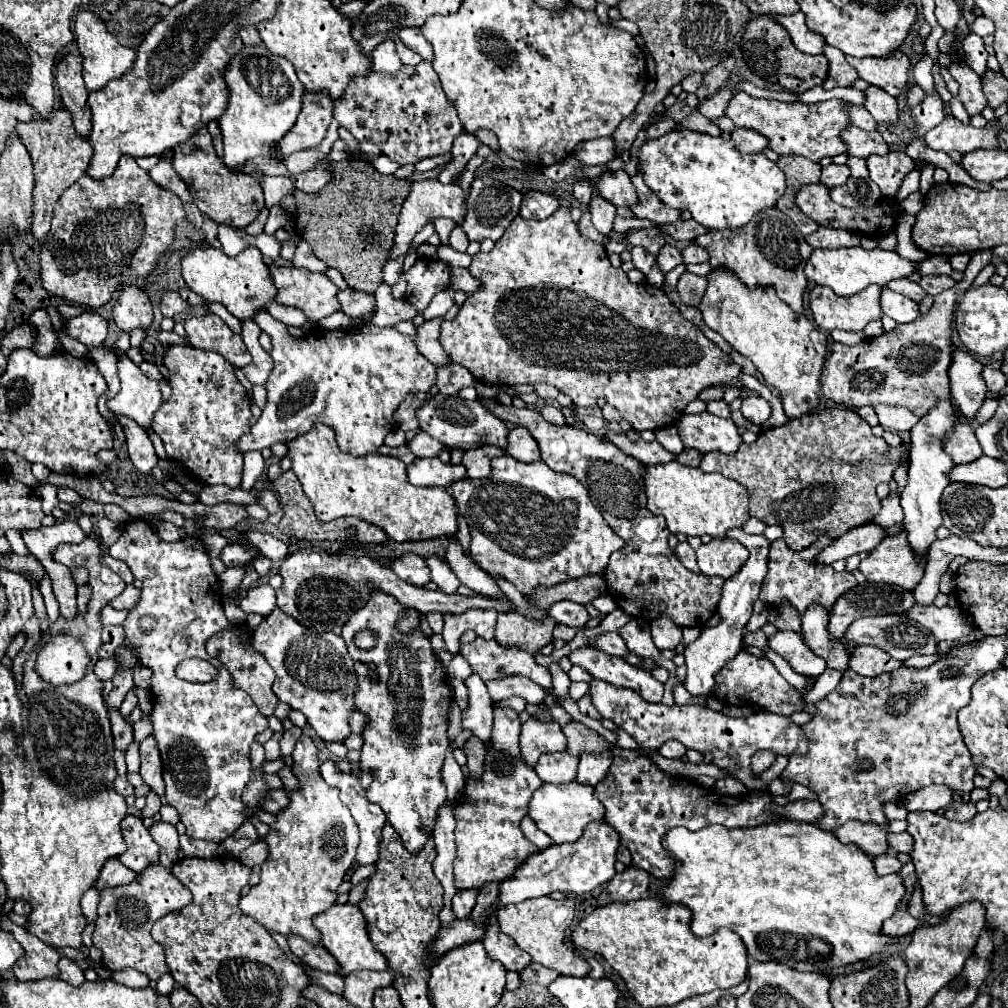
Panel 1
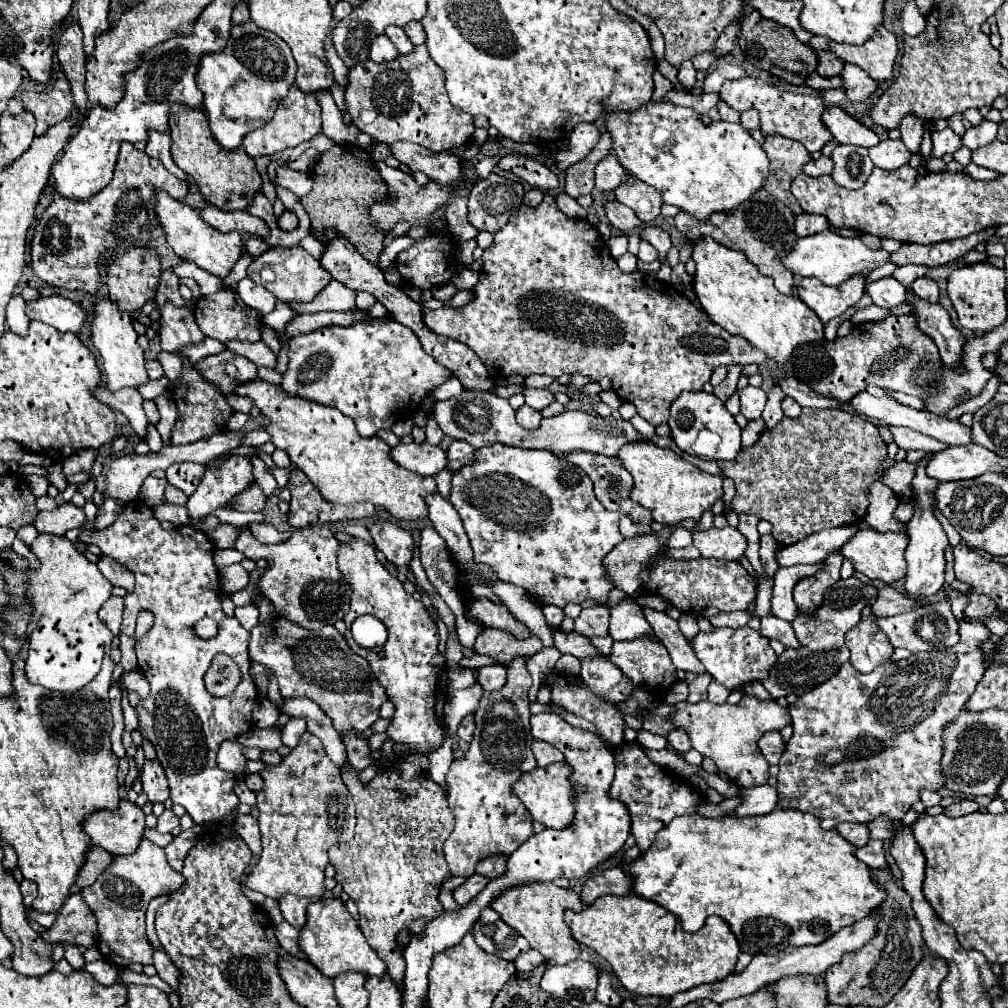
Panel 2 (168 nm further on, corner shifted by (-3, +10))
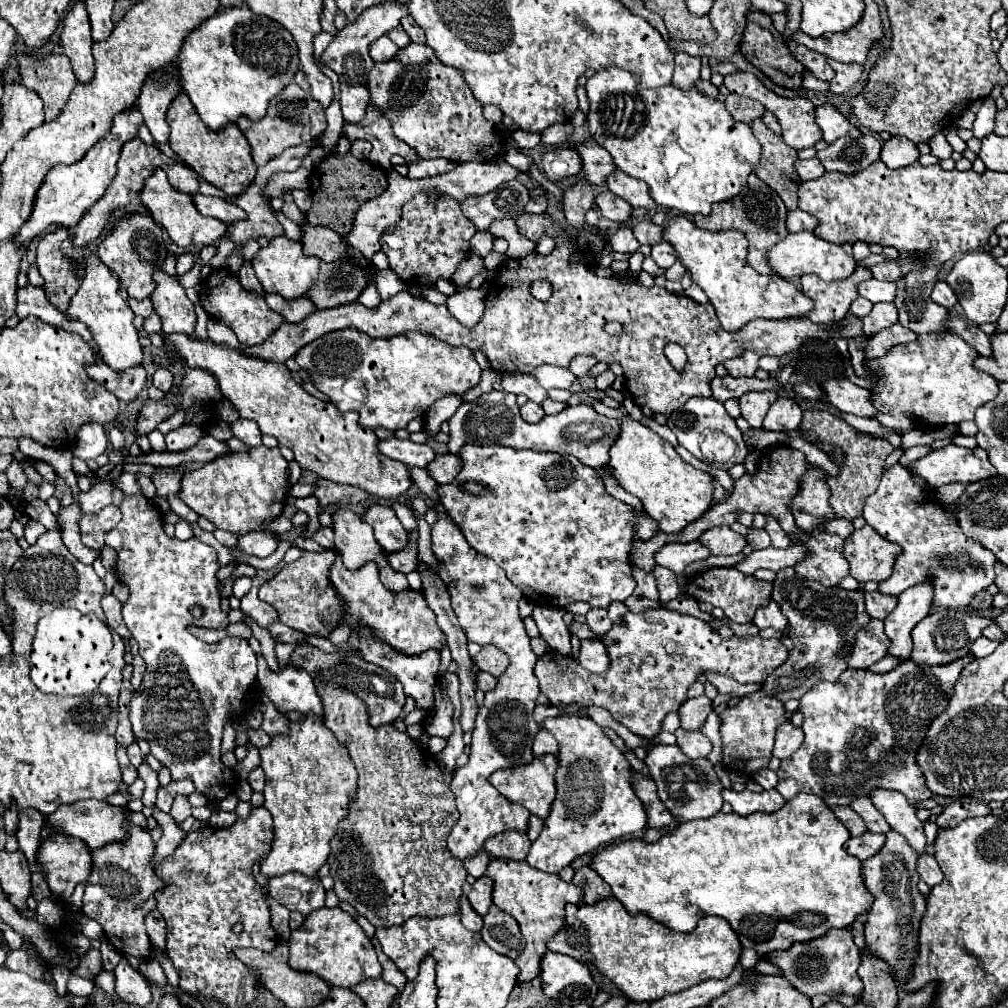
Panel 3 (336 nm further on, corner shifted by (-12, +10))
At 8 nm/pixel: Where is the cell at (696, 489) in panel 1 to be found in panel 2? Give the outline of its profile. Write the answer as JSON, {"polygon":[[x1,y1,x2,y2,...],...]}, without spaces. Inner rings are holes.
{"polygon":[[629,442,619,452,617,458,621,466,633,476,631,500,639,502,643,508,651,510,653,520,659,524,677,524,685,518,699,520,701,514,723,496,723,480,711,476,691,462,677,456,671,448,659,448,653,442]]}

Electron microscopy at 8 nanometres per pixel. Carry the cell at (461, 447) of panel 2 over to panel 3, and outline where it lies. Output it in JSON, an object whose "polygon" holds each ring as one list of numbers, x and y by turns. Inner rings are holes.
{"polygon":[[442,454,428,464,428,474,440,484,450,484,460,470,462,470,462,460,458,460,458,454]]}

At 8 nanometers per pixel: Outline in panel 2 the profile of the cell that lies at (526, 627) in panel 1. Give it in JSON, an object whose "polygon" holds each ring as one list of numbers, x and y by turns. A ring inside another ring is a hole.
{"polygon":[[485,628,483,632,479,632,479,636,475,640,477,654,491,656,497,664,503,664,503,666,507,666,513,660,513,656,531,658,541,648,543,648,543,644,537,636,531,636,527,640,517,640,509,632,497,630,497,628]]}

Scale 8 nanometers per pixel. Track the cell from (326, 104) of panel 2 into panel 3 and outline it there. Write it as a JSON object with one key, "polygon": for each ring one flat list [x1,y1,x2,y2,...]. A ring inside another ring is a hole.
{"polygon":[[368,106,362,122,358,122,358,124,344,122,342,130,350,142,368,140,372,144,372,152,368,158,372,164,376,164,382,170,388,168,388,160,392,154,400,154,406,162,420,162,418,152,414,152,406,142,402,142,394,136,390,122,382,116,380,110,374,110]]}

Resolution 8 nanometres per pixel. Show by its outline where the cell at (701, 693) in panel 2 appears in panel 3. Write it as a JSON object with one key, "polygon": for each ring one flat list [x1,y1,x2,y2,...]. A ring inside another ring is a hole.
{"polygon":[[698,696,698,698,686,700,682,704,682,708,680,708,682,728,686,728,686,730,698,730,712,710,714,710,712,708,712,700,708,696]]}

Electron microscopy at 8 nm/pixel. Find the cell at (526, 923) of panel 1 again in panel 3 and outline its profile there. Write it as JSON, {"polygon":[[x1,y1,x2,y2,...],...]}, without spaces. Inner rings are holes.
{"polygon":[[492,860,488,864,486,876,494,880,494,904,516,918,516,922,520,924,522,936,526,938,526,948,514,962,520,968,518,980,528,982,536,978,540,972,538,964,542,960,542,954,548,950,546,948,548,940,562,930,564,918,566,918,564,906,568,902,578,902,578,904,584,902,582,890,574,886,572,882,560,880,560,876,556,874,546,874,542,870,528,866,526,862,514,862,514,860]]}

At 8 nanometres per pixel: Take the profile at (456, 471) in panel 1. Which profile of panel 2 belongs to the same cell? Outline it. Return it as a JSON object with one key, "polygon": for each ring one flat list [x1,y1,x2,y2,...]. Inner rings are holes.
{"polygon":[[397,444,391,448,391,458,397,462,401,468,423,474,423,476,433,476,441,472,447,464,445,460,445,450,441,446,431,446,431,444]]}

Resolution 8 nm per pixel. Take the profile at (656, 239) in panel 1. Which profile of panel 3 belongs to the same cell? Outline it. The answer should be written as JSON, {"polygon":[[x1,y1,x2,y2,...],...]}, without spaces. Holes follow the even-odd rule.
{"polygon":[[604,190,604,192,600,192,600,194,596,196,596,206,600,208,602,216,608,218,608,220,614,220,614,222,620,222,620,224,628,224,630,218,632,218,632,208,630,208,630,204,622,198,614,196,614,194,608,192,608,190]]}

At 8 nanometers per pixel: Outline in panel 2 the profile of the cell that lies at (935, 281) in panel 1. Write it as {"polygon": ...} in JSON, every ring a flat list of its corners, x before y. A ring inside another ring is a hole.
{"polygon":[[911,264,911,266,899,266,891,276,893,276,895,280,899,280,903,286,911,286,913,280,919,278,919,276,925,276,925,272,927,272,925,266,915,266,915,264]]}

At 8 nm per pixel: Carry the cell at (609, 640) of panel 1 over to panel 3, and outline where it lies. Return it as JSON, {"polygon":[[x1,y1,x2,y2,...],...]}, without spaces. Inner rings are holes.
{"polygon":[[592,608,588,614,586,614,586,620,588,620,588,626,590,630,596,634,596,636,602,636,610,630,612,622,610,618,606,616,606,610,604,608]]}

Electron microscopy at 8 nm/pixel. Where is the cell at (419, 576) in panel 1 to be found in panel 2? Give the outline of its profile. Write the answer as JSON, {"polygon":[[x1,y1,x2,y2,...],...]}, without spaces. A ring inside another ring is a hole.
{"polygon":[[375,520,369,526,369,534,375,542,375,548,381,550,389,562,395,566,407,566,411,562,413,538,407,530,387,520]]}

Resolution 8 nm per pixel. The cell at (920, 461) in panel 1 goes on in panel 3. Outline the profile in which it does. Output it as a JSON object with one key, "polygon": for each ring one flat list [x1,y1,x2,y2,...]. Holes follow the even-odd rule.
{"polygon":[[930,582,916,584,914,588,908,588,898,596,898,606,884,620,886,624,884,632,892,640,888,654,902,660,910,658,912,652,910,632,932,610,932,598,934,598,934,586]]}

